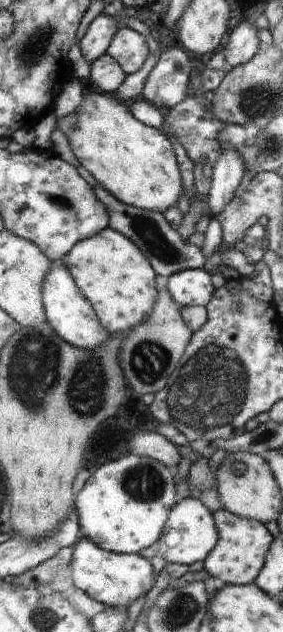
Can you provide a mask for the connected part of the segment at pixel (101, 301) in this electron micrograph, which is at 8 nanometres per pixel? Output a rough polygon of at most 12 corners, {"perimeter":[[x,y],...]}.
{"perimeter":[[107,226],[61,262],[110,335],[153,310],[158,274]]}

